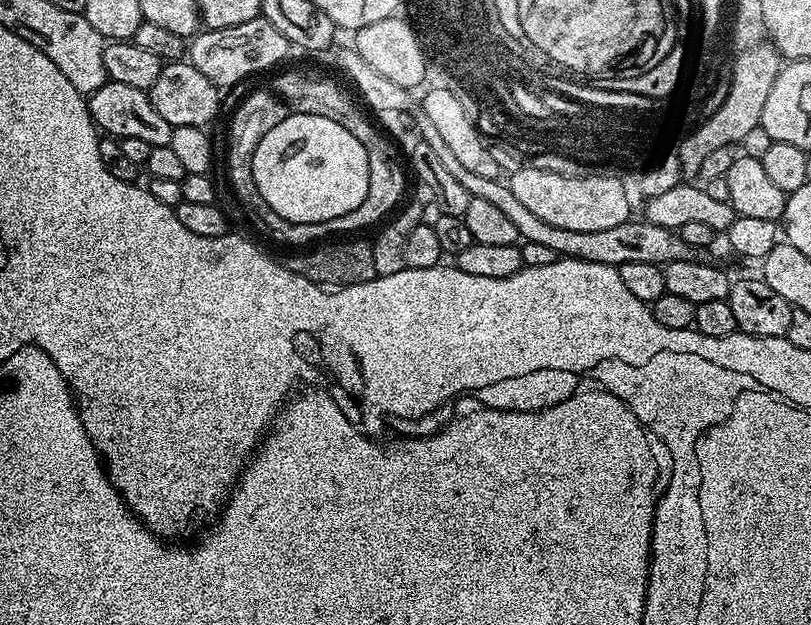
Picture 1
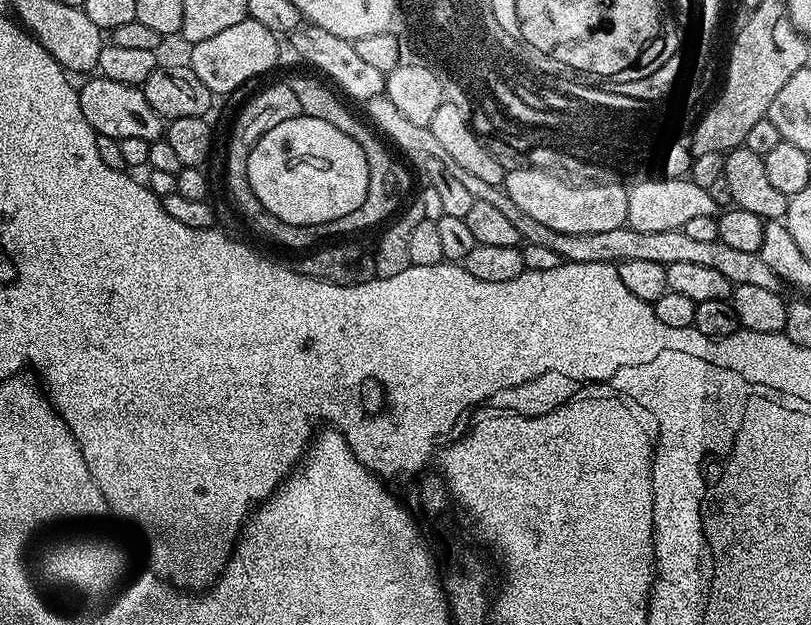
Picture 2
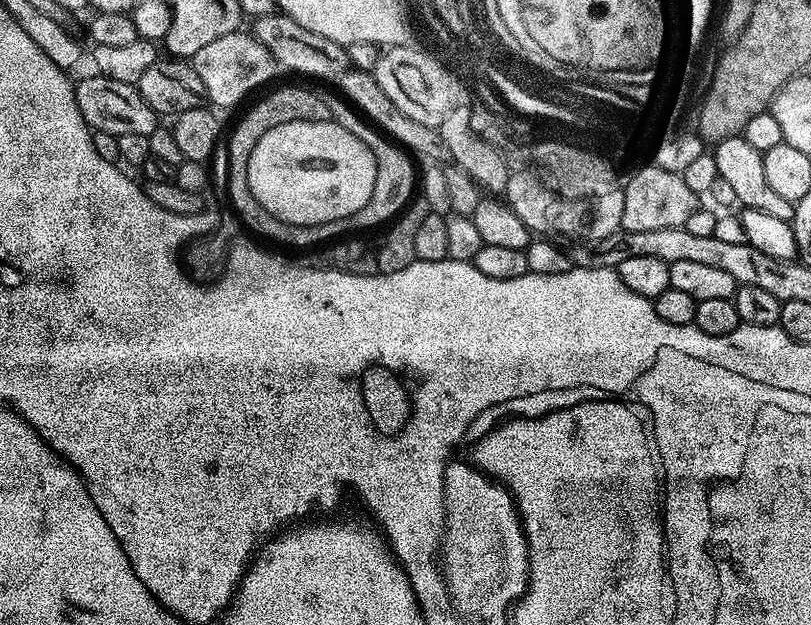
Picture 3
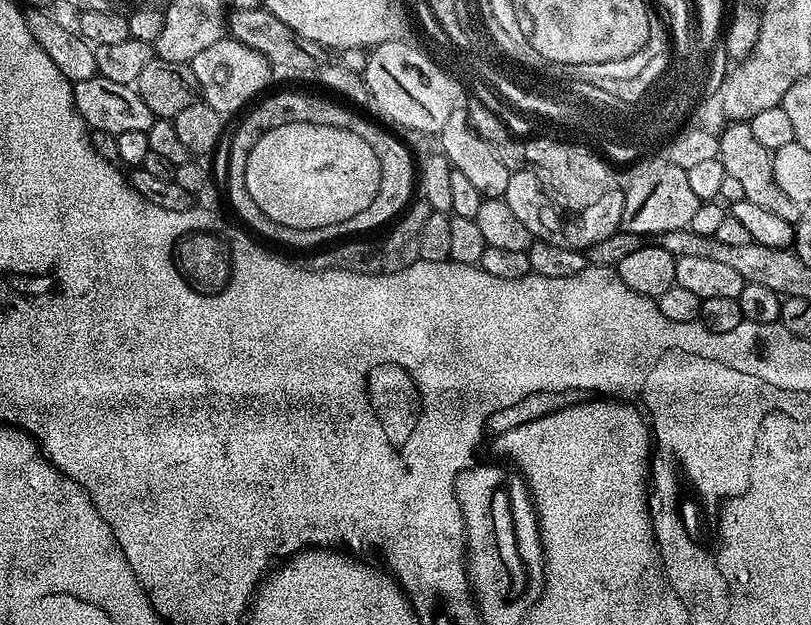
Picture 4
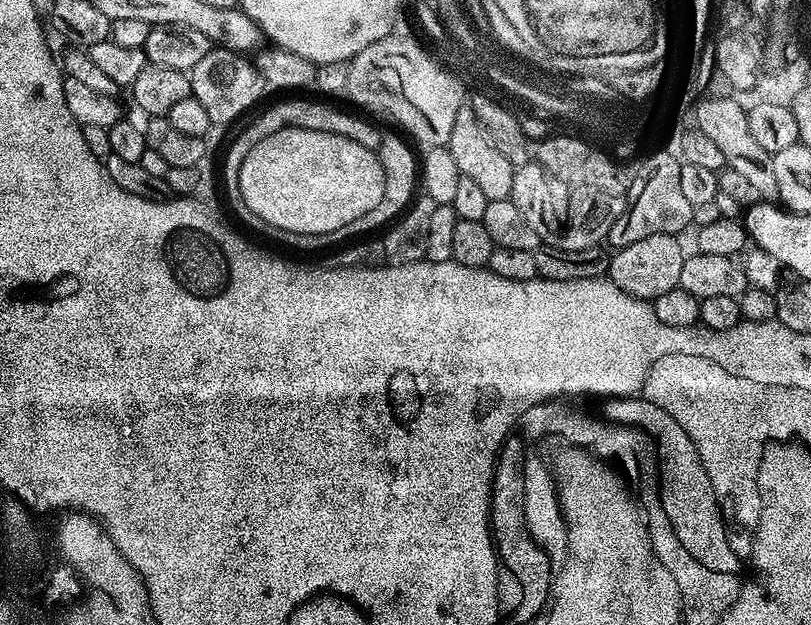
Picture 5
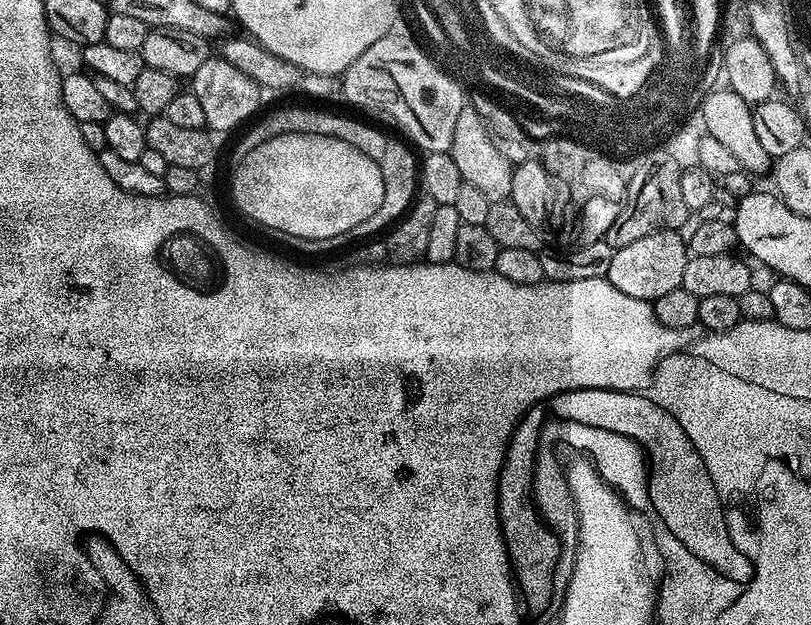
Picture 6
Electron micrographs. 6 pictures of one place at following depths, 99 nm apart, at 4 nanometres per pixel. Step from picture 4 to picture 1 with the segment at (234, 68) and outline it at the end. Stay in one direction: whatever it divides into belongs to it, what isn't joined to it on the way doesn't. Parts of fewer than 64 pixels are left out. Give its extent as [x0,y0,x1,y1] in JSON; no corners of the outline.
[186,18,288,90]

